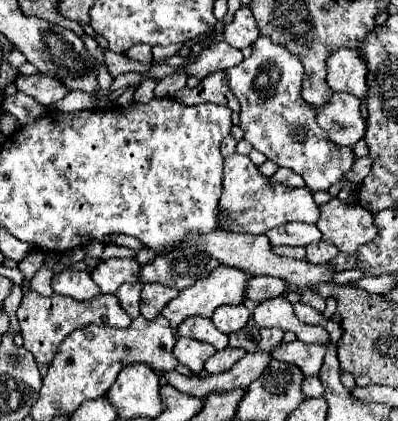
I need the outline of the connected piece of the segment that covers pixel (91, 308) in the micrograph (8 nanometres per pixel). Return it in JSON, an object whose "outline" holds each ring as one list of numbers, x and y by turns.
{"outline":[[28,290,22,296,16,316,18,316,22,336,24,336,24,348,34,354,38,364,46,364,46,366,54,360,54,354,58,346,64,342,64,338,70,336,74,330,80,330,90,324,106,324,114,328,128,328,132,324,132,318,126,314,126,310,122,310,114,294,98,294,90,300,80,302,74,298,60,296,60,294,40,296,36,290]]}

